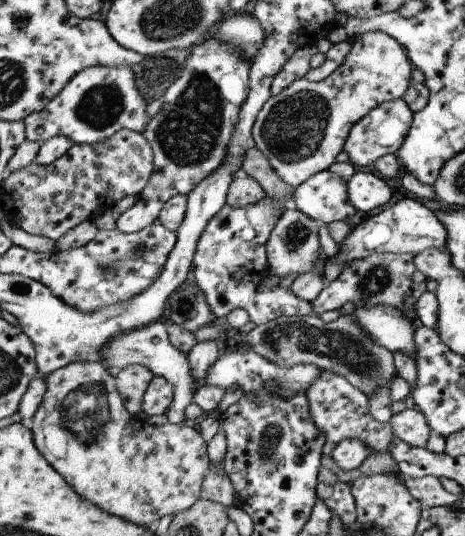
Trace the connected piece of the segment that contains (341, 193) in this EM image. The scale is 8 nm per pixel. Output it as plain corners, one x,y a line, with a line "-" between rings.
330,169
296,188
293,207
327,226
351,218
357,212
348,199
348,180
336,176

